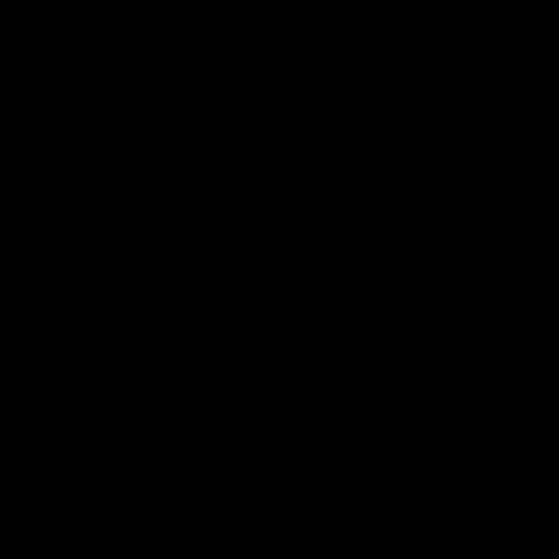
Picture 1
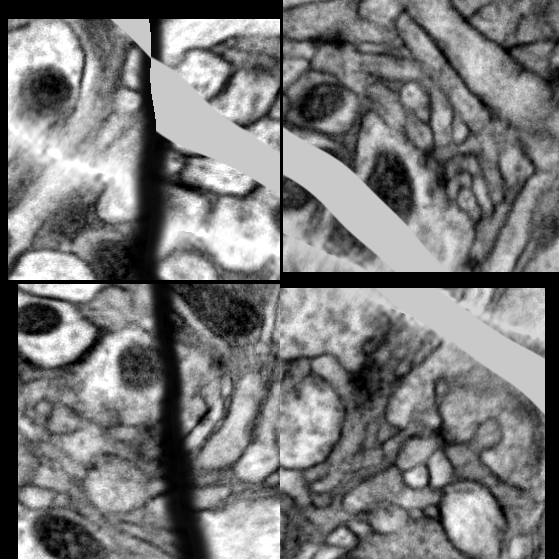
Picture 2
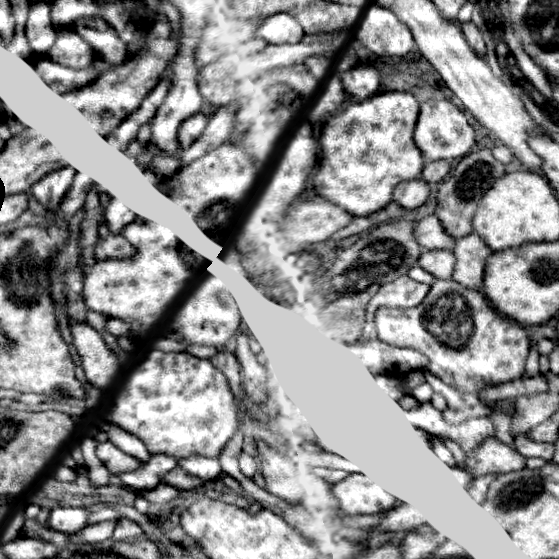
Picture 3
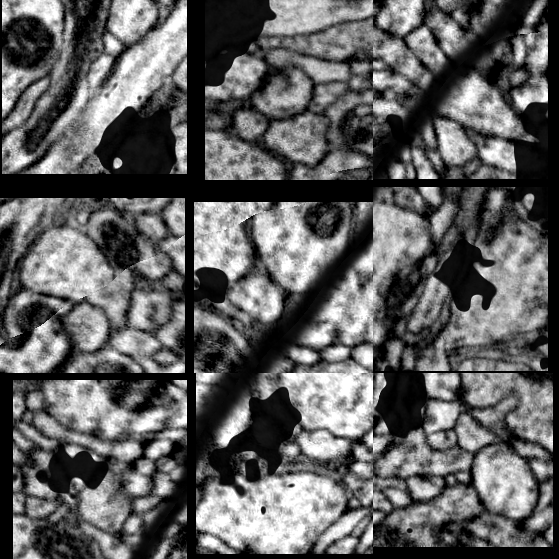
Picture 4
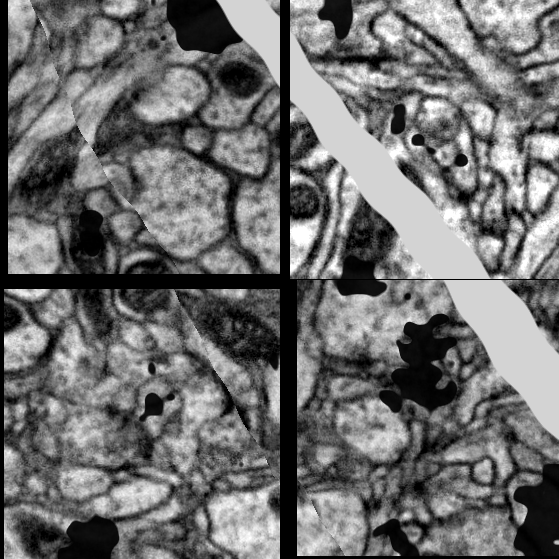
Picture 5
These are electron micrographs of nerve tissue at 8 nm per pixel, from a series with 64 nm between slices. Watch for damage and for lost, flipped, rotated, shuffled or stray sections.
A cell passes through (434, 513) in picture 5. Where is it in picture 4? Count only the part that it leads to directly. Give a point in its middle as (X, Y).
(424, 489)

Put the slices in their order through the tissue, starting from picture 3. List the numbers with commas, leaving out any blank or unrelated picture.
3, 4, 2, 5

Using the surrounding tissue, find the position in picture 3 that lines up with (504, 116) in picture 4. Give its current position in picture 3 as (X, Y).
(5, 166)

